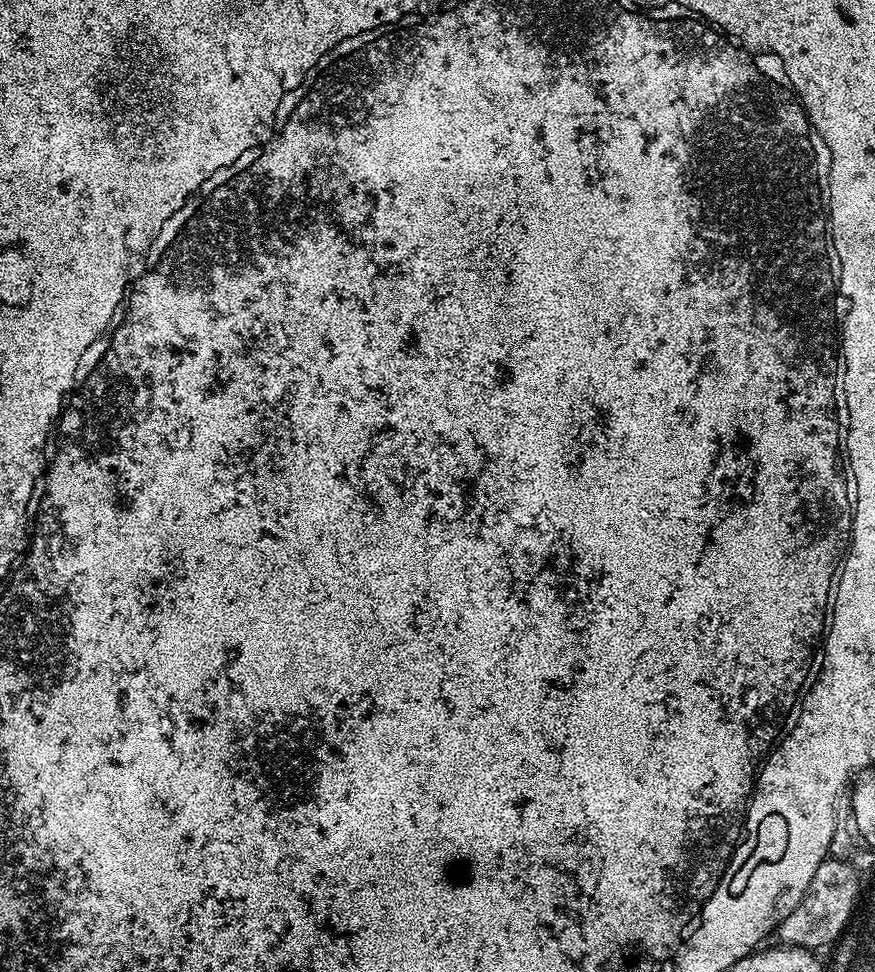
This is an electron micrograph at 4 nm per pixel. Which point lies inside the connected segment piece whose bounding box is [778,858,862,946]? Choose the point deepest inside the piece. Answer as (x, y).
(829, 899)

